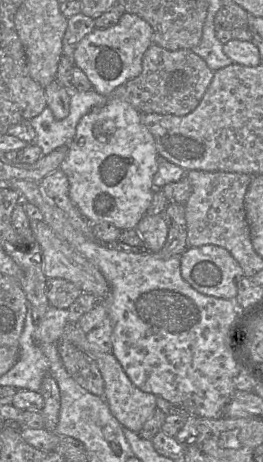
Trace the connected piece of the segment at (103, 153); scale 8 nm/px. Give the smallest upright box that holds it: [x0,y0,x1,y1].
[60,97,158,231]

